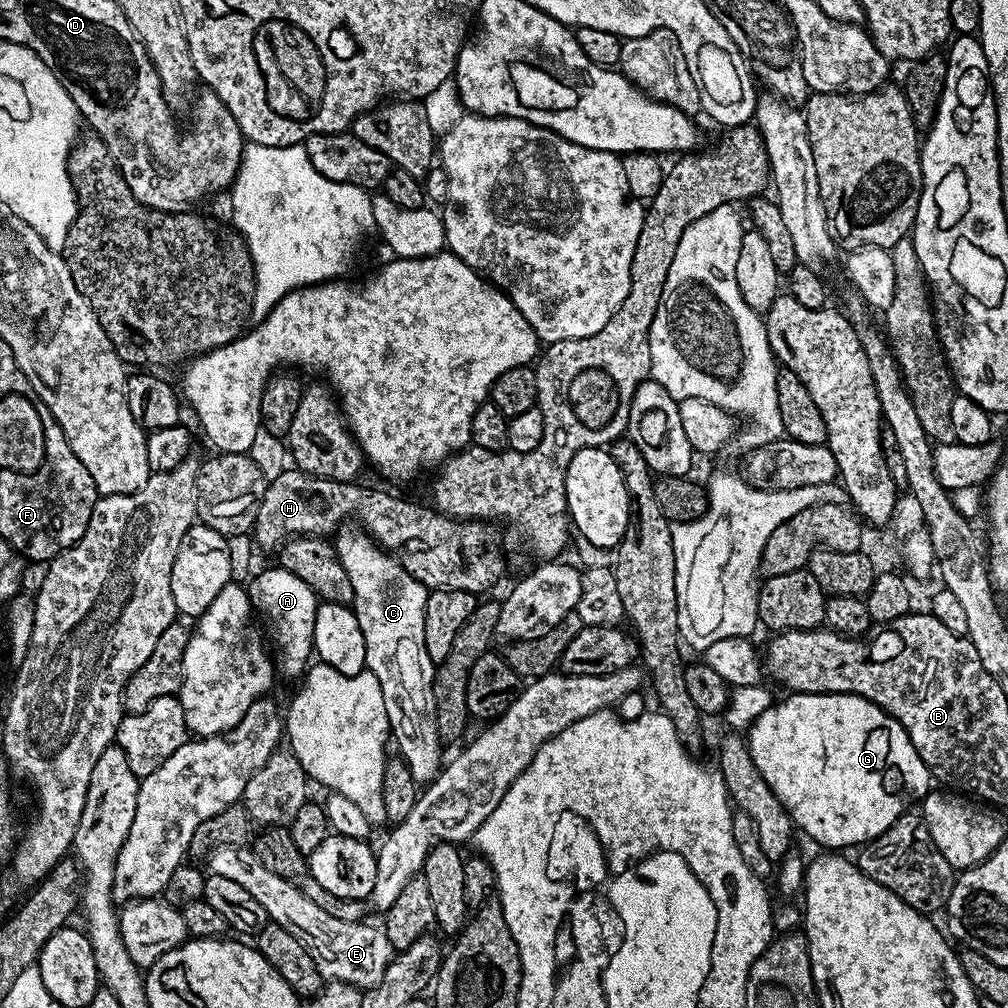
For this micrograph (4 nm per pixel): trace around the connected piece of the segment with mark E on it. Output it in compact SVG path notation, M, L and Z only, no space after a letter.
M247 847L214 848L206 857L207 871L214 876L231 878L238 882L252 897L258 906L266 910L269 921L282 930L287 930L306 946L306 950L316 959L316 969L325 981L341 980L343 984L353 984L355 988L367 990L380 983L384 972L394 959L394 949L386 938L383 927L376 928L369 922L342 922L334 914L326 914L322 906L310 902L306 894L293 881L282 878L270 870L257 858L255 851Z

